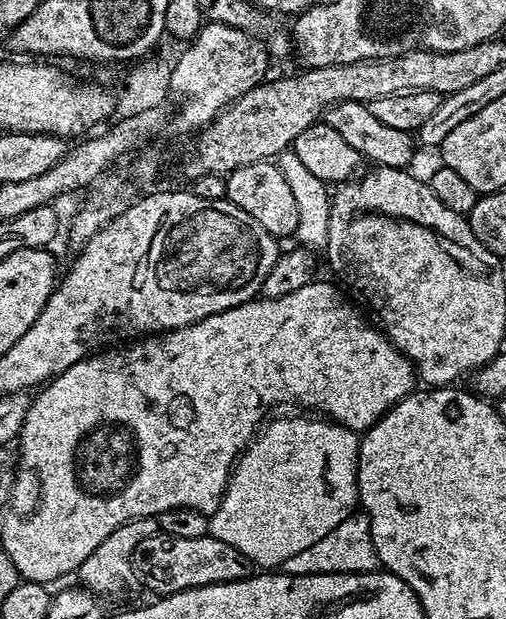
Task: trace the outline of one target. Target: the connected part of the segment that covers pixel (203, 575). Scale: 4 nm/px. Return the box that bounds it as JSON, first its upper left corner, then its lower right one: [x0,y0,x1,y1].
[133,532,255,596]

